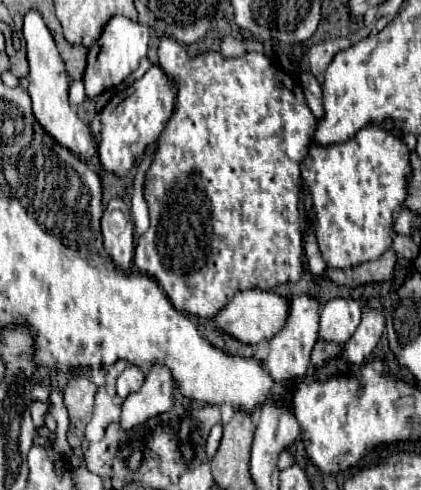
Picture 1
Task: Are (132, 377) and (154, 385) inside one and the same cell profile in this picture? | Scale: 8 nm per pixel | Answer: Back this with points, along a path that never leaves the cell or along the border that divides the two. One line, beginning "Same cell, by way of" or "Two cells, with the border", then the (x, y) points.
Two cells, with the border (120, 401), (123, 401), (126, 397), (138, 392), (142, 388), (147, 377), (146, 371)

